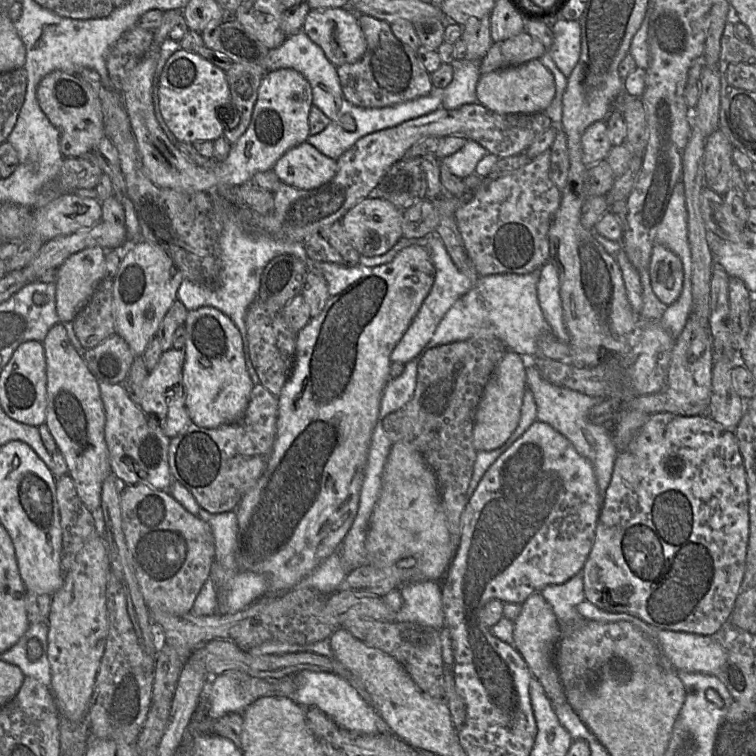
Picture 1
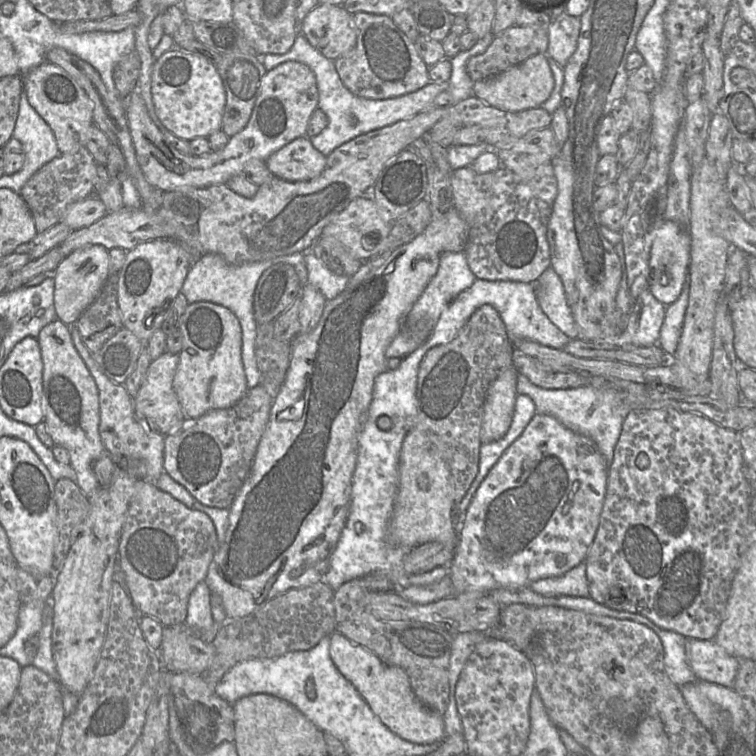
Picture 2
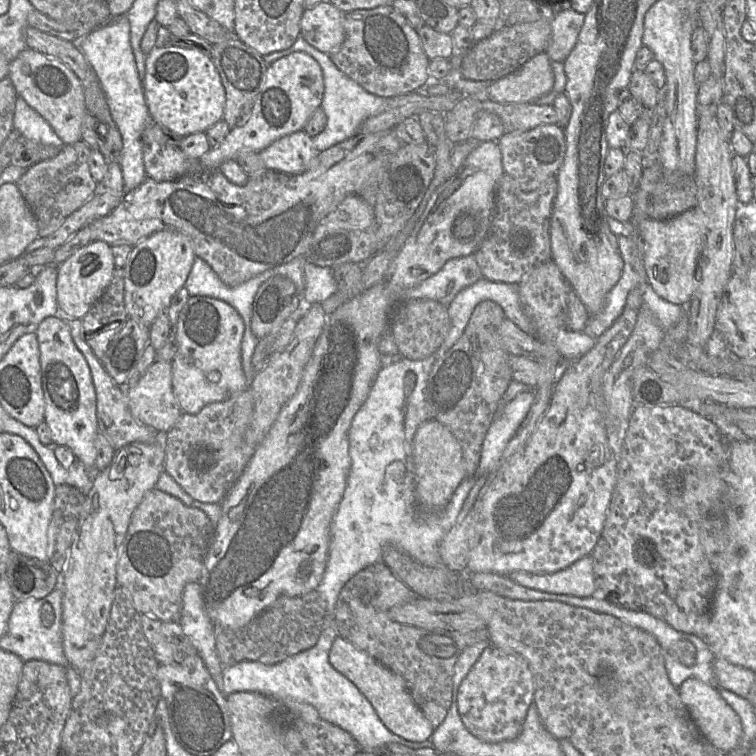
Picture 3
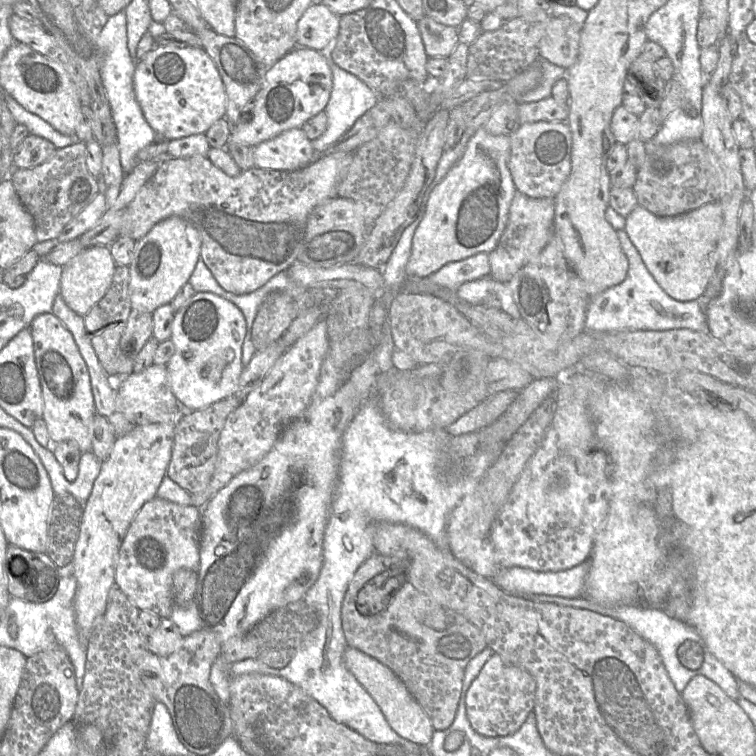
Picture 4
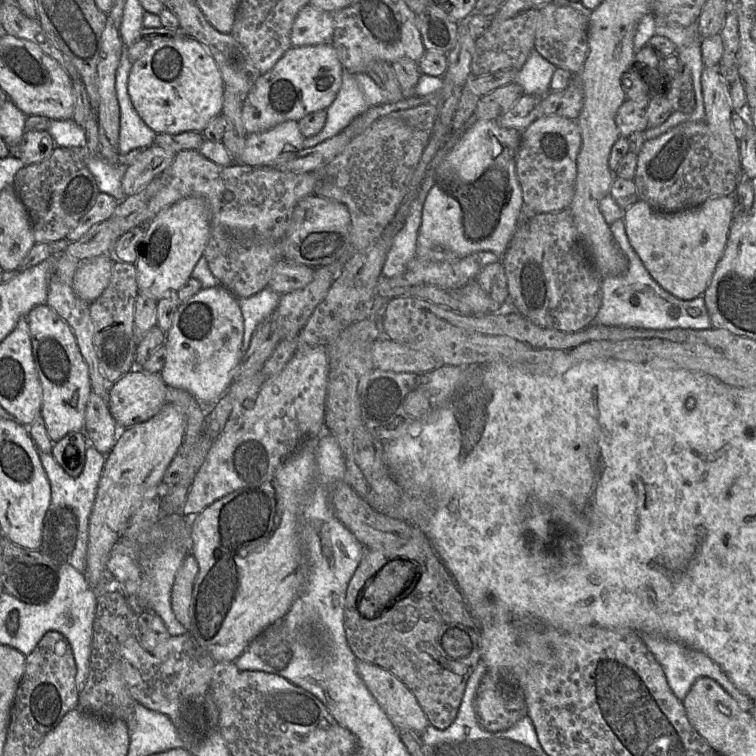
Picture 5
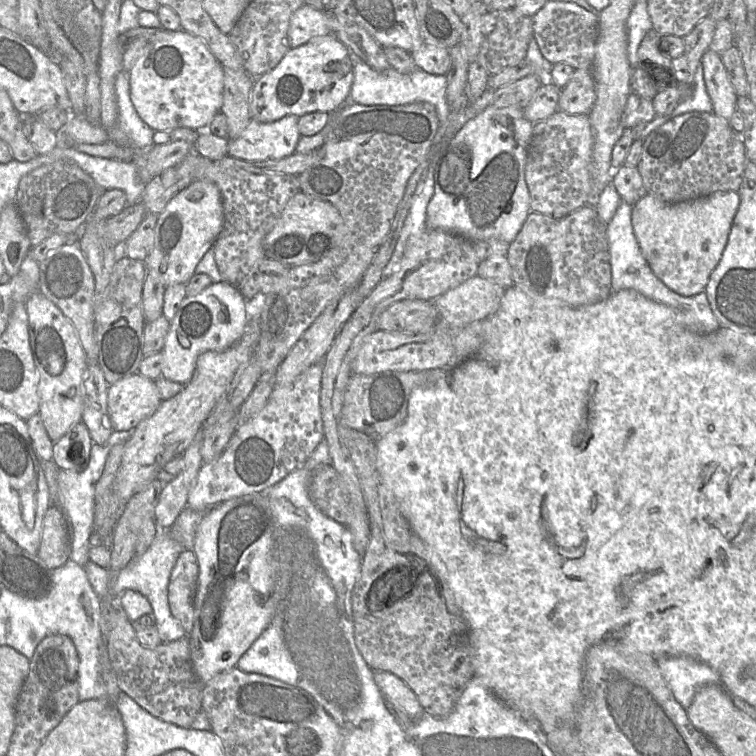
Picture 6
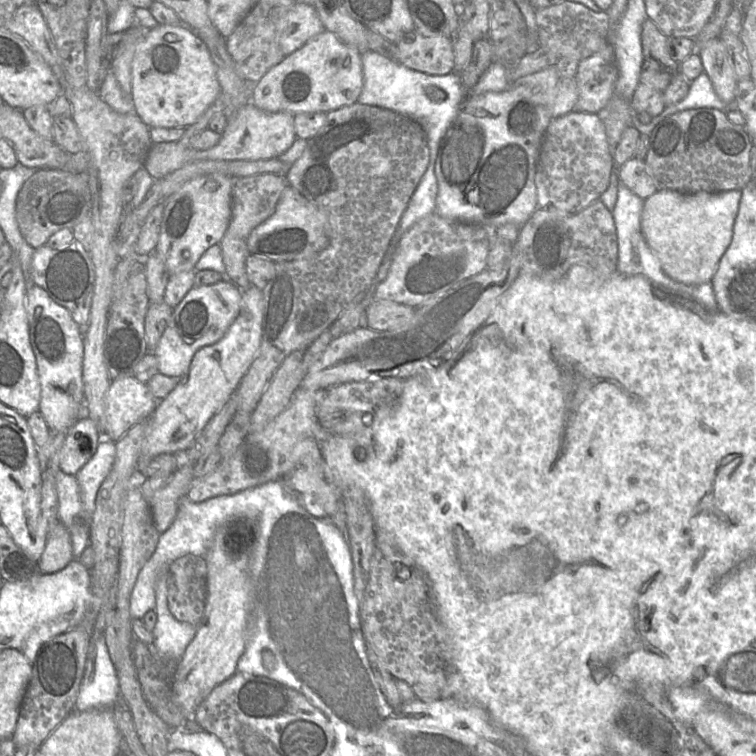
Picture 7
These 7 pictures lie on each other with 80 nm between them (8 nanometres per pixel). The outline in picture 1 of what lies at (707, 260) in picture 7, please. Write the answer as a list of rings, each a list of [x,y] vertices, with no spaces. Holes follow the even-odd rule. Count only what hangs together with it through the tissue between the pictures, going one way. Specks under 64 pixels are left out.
[[[655,243],[648,267],[652,291],[660,302],[669,306],[679,297],[683,283],[680,258],[667,247]]]

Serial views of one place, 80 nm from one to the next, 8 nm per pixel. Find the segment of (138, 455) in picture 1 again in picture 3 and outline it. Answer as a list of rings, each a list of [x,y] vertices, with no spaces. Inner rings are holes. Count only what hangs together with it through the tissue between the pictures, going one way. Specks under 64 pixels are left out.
[[[60,311],[59,315],[67,323],[75,345],[83,354],[90,368],[93,384],[96,391],[98,431],[108,439],[110,444],[114,447],[115,451],[133,443],[156,442],[158,432],[152,427],[140,424],[135,420],[129,408],[126,389],[124,389],[123,386],[118,386],[113,381],[111,376],[105,370],[101,361],[96,357],[91,347],[87,344],[83,334],[81,319],[71,319],[64,317]]]

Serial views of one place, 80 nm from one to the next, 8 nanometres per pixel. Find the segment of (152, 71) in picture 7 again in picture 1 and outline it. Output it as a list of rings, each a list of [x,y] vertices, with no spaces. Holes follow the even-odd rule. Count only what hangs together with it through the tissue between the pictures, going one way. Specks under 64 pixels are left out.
[[[176,51],[166,62],[158,87],[161,115],[178,141],[193,144],[212,141],[224,135],[223,118],[230,102],[226,71],[196,52]]]

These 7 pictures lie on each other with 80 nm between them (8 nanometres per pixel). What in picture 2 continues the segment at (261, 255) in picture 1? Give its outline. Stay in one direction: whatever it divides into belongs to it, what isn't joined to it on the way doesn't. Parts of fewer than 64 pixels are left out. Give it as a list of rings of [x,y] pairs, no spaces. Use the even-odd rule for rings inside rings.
[[[303,252],[240,265],[230,264],[217,254],[205,254],[201,255],[191,266],[180,291],[187,299],[188,304],[202,301],[212,302],[228,308],[236,315],[242,328],[242,360],[249,388],[253,388],[261,382],[261,373],[255,354],[257,323],[254,316],[254,293],[261,275],[269,267],[278,263],[292,265],[302,286],[307,283],[305,253]]]

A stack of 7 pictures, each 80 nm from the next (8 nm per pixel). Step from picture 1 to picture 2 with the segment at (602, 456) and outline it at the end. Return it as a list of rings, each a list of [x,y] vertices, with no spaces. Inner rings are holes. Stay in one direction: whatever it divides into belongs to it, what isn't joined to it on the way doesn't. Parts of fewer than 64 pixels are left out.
[[[521,374],[517,378],[516,390],[518,394],[528,395],[533,400],[538,413],[551,415],[566,428],[593,440],[608,466],[611,464],[627,416],[622,407],[624,394],[621,391],[611,385],[547,389],[533,384]]]

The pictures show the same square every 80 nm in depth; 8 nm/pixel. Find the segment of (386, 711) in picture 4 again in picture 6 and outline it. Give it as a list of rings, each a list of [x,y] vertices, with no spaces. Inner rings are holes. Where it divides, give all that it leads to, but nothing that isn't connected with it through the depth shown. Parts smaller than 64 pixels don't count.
[[[374,670],[374,680],[385,699],[404,710],[413,721],[417,721],[424,714],[427,714],[424,713],[415,693],[396,675],[386,671]]]

